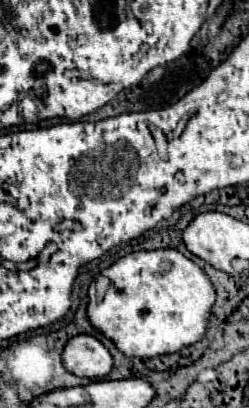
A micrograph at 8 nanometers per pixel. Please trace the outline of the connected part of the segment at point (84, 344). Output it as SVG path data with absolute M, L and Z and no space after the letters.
M80 334L68 340L62 352L62 362L66 370L70 370L72 374L92 378L92 380L108 376L114 366L108 348L98 338L88 334Z

